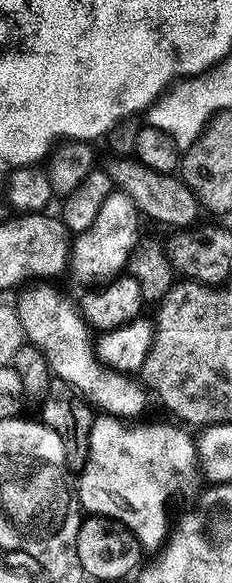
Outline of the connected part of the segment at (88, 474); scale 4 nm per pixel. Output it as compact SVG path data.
M111 415L97 418L88 430L86 464L78 473L80 508L85 514L123 523L138 538L141 550L159 550L170 532L168 500L176 477L195 470L198 465L193 434L176 423L163 425L145 419L133 423Z

